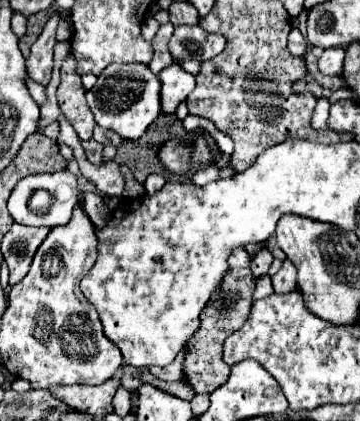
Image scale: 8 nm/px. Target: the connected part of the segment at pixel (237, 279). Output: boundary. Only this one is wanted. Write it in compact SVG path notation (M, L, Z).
M229 269L221 281L221 295L209 301L201 313L199 329L187 339L183 347L187 357L183 363L183 381L193 389L193 393L213 393L215 387L223 385L229 377L229 365L223 361L223 341L237 329L241 329L251 313L251 295L255 289L255 281L251 279L247 269Z

